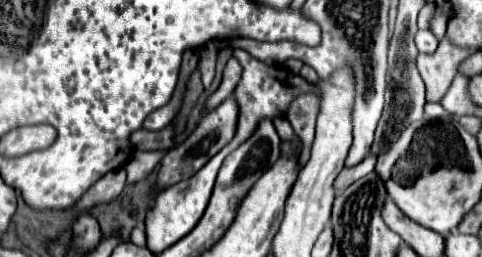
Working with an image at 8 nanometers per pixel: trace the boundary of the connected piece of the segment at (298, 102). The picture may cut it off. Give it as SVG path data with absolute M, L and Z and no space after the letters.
M303 93L293 99L285 117L289 119L293 131L301 137L303 147L299 156L299 169L305 166L310 157L311 143L315 135L315 119L319 113L319 97L315 93Z

